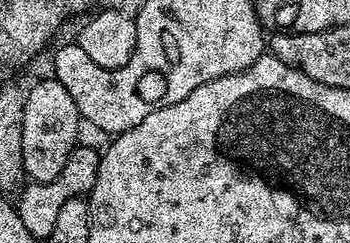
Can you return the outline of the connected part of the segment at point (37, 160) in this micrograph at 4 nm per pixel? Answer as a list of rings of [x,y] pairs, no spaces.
[[[47,76],[43,82],[35,84],[31,90],[25,91],[24,104],[24,168],[27,179],[36,182],[51,182],[64,172],[64,164],[68,164],[74,147],[79,145],[78,122],[80,115],[76,108],[76,100],[68,93],[68,88],[60,84],[57,78]]]

